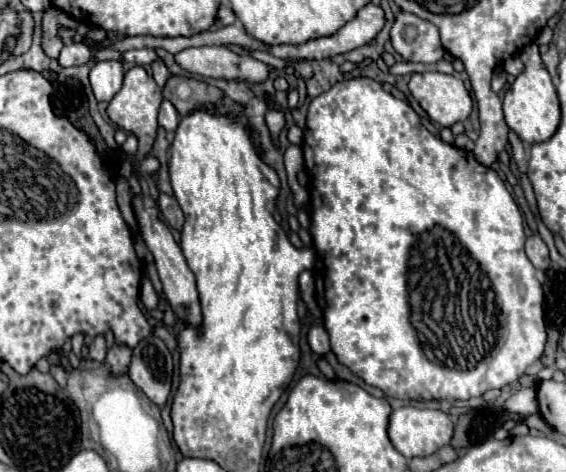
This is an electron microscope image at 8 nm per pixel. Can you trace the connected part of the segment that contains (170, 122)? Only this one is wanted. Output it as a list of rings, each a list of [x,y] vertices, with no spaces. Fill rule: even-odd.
[[[163,100],[161,110],[159,110],[159,126],[165,132],[175,132],[175,128],[179,126],[179,114],[173,108],[173,104],[169,100]]]

